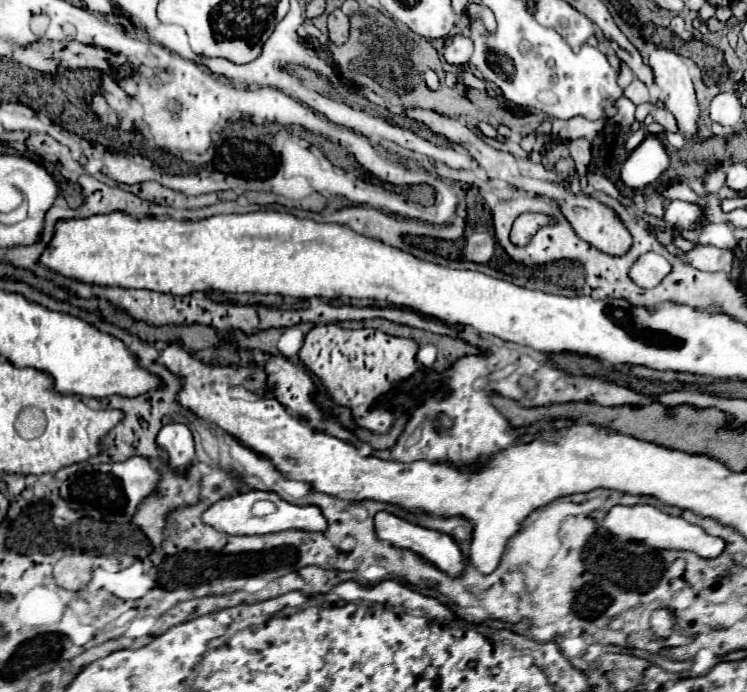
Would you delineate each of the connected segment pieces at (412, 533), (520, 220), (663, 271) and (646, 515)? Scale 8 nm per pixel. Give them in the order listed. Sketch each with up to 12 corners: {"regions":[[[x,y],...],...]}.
{"regions":[[[390,512],[376,514],[376,534],[414,550],[436,568],[464,570],[456,540]],[[522,214],[510,238],[526,246],[540,226],[552,222],[544,214]],[[648,252],[634,262],[630,278],[640,286],[658,286],[672,264]],[[652,504],[612,506],[622,540],[716,558],[722,538]]]}

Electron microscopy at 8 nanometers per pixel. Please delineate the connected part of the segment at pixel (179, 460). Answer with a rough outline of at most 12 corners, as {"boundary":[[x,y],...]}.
{"boundary":[[166,424],[158,446],[176,472],[194,460],[194,438],[186,424]]}

